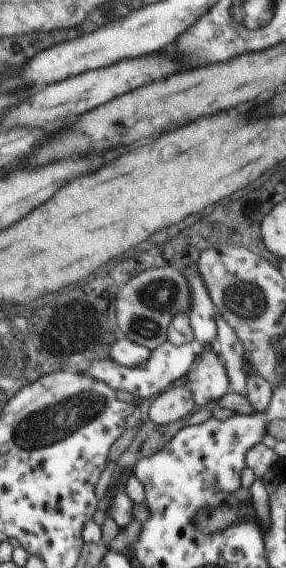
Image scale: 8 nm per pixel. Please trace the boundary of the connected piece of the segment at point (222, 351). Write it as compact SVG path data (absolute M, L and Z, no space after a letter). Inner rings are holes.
M217 310L215 311L215 324L218 332L211 347L227 366L227 373L231 379L231 390L238 395L245 396L246 376L242 372L242 364L244 364L242 344Z

